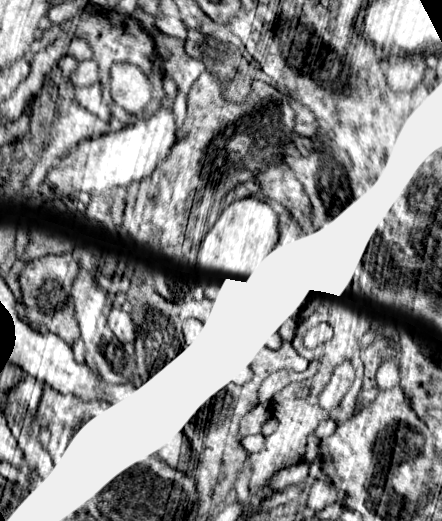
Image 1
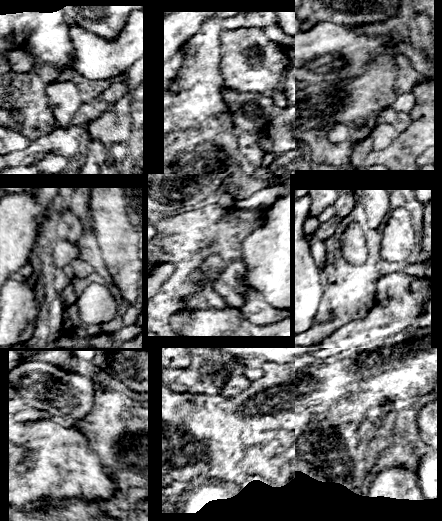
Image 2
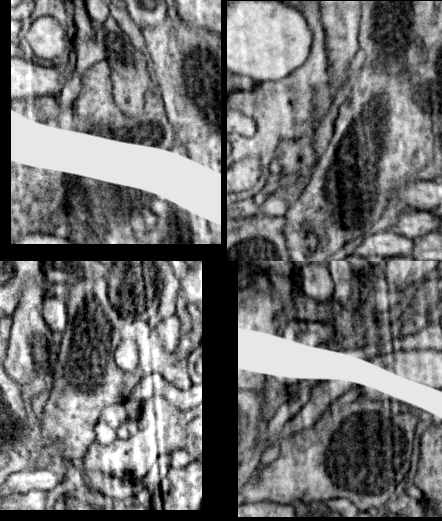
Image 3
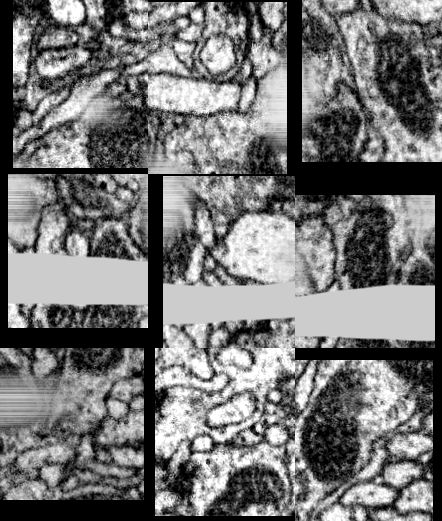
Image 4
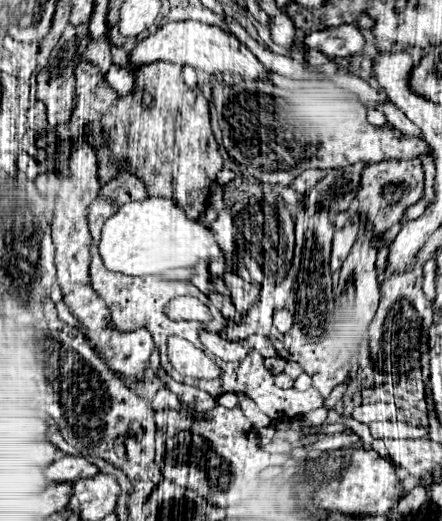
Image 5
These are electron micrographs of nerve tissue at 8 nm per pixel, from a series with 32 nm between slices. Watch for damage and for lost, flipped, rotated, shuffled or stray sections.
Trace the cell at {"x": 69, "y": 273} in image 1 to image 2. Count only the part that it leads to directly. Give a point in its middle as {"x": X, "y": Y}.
{"x": 253, "y": 63}

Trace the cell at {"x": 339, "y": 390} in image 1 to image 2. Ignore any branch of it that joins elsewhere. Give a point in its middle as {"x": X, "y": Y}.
{"x": 397, "y": 239}

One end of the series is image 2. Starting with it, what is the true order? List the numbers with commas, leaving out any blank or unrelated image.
2, 5, 3, 4, 1

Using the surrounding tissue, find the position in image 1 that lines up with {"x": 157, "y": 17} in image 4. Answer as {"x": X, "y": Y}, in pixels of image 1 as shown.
{"x": 40, "y": 68}

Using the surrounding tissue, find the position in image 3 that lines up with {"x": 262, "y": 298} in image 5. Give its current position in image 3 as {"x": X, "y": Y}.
{"x": 147, "y": 334}

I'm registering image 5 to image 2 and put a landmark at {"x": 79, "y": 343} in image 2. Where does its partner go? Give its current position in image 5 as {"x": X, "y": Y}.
{"x": 99, "y": 8}

